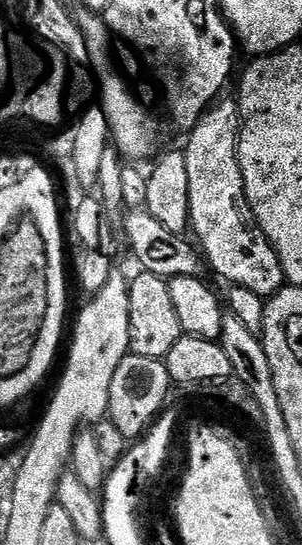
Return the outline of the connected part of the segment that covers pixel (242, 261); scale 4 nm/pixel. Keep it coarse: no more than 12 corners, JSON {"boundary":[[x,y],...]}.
{"boundary":[[236,98],[214,102],[183,147],[189,221],[226,284],[286,286],[247,201]]}

